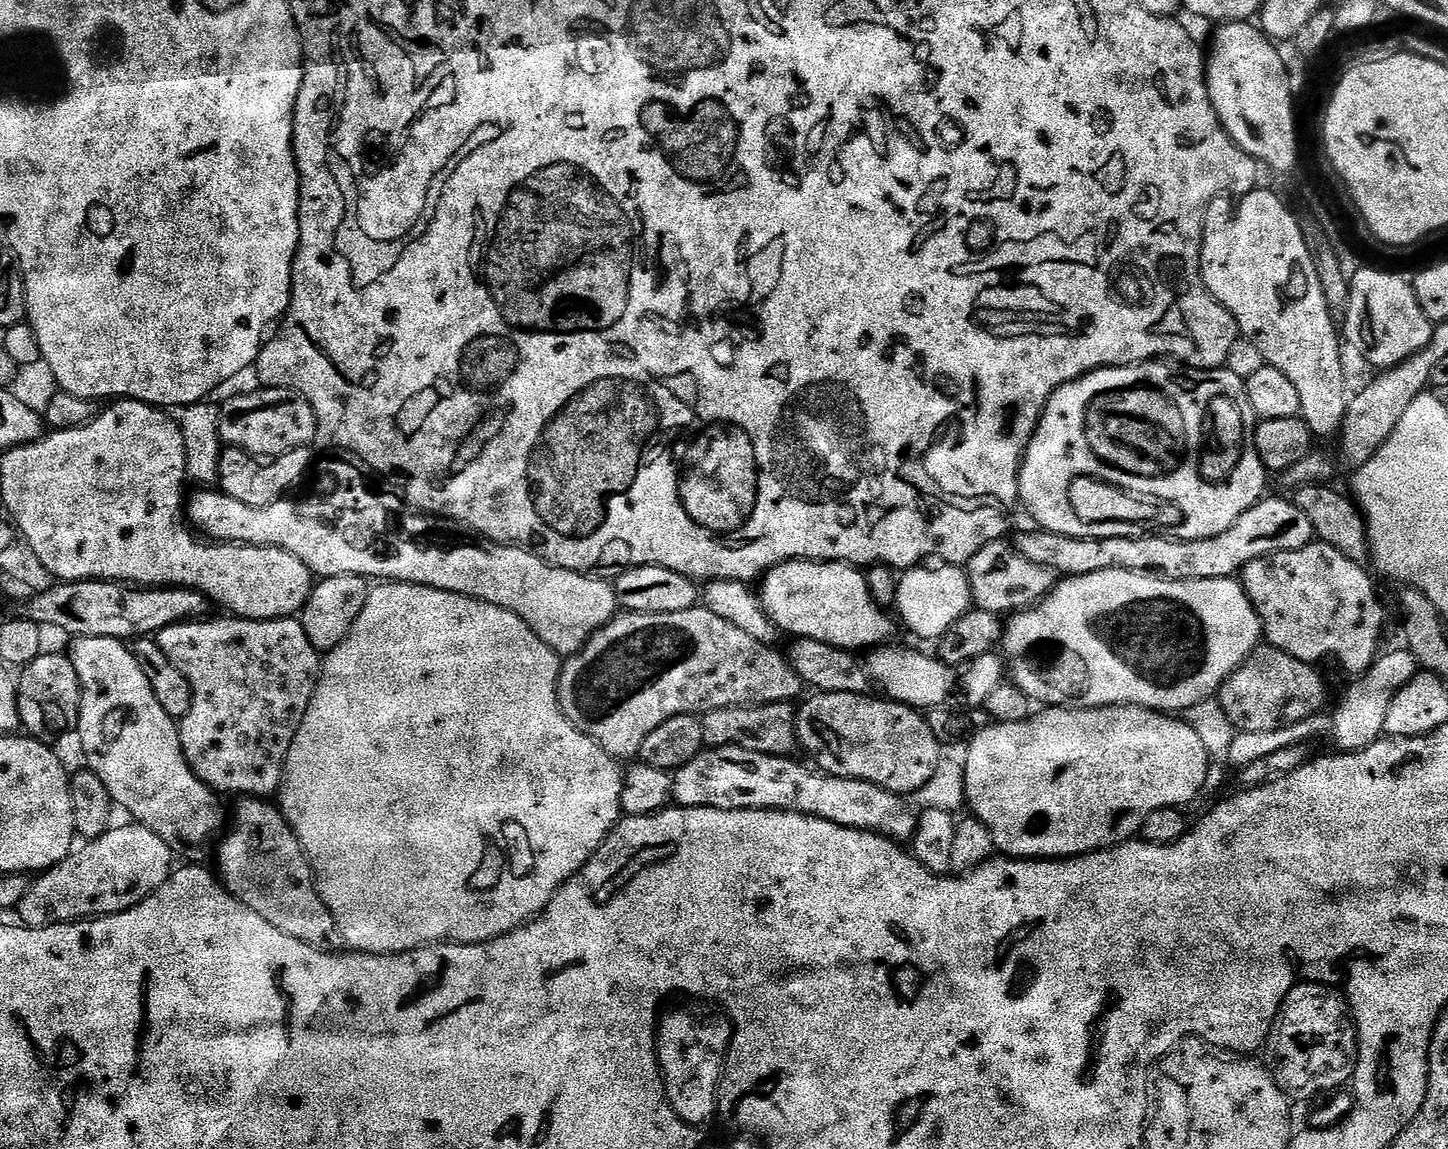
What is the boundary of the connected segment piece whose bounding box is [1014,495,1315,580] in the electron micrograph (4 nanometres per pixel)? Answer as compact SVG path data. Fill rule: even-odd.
M1269 495L1260 500L1253 508L1246 510L1226 534L1218 534L1214 538L1201 540L1168 540L1162 534L1145 534L1138 538L1070 538L1062 534L1054 534L1043 530L1024 532L1014 547L1022 558L1030 558L1038 566L1046 566L1055 570L1061 577L1081 576L1082 574L1098 574L1098 570L1126 570L1127 572L1147 572L1154 576L1162 576L1165 580L1227 580L1243 573L1244 567L1263 556L1272 556L1276 552L1302 550L1302 546L1313 543L1315 528L1310 518L1291 499L1279 500Z

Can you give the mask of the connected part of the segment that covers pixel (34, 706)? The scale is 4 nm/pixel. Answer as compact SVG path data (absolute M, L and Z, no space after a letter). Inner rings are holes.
M48 650L34 658L19 673L16 694L23 731L33 737L60 736L80 723L80 683L71 655L59 656Z

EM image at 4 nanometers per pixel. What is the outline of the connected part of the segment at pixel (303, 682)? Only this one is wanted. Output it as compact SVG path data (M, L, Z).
M201 618L189 620L182 624L166 626L166 630L157 632L154 639L156 645L178 666L180 673L190 682L192 687L192 705L188 711L186 722L179 725L180 741L182 742L184 756L188 765L194 770L196 776L205 785L218 794L224 792L237 792L237 797L259 796L272 798L280 791L280 783L284 781L284 763L290 754L290 746L294 742L294 734L298 734L298 726L302 726L302 718L306 718L306 710L312 701L312 695L316 689L316 679L320 677L322 667L321 653L306 638L306 630L303 623L296 618L282 620L242 620L239 618L224 618L228 620L212 620L213 618Z

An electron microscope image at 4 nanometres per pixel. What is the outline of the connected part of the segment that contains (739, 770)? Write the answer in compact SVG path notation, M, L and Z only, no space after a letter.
M705 747L703 752L690 758L686 766L676 769L672 776L672 799L682 808L717 808L718 810L771 808L778 812L805 812L808 816L817 816L843 828L876 832L879 836L885 836L887 840L897 842L911 841L916 832L917 813L912 812L913 805L905 797L897 796L895 792L887 792L884 788L874 786L870 782L830 776L827 772L805 764L799 764L796 758L758 754L754 750Z

